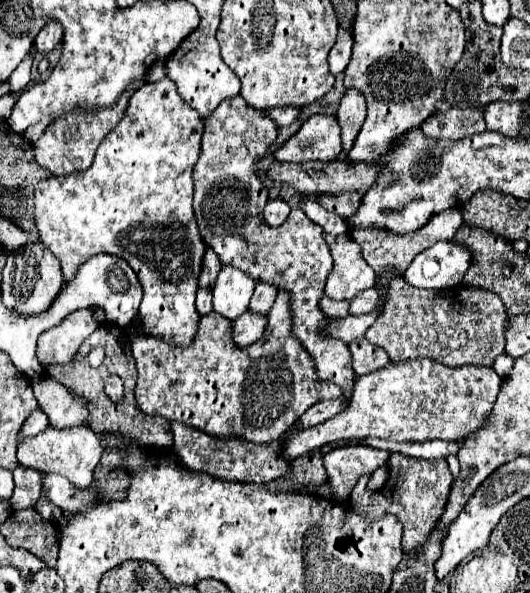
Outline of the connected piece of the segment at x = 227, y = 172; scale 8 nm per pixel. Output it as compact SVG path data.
M241 96L219 104L217 110L205 118L203 148L193 170L195 218L205 244L217 252L221 264L239 268L255 282L267 282L289 294L291 334L313 358L317 378L321 382L333 382L349 392L355 378L351 350L345 342L327 336L329 316L319 308L333 266L323 228L311 222L303 210L291 212L279 228L271 228L263 222L267 188L257 176L257 160L275 138L275 122L247 106Z

